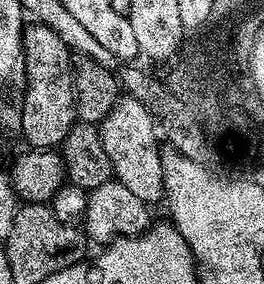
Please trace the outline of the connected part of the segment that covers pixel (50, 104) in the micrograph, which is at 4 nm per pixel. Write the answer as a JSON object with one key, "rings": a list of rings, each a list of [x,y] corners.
{"rings":[[[32,21],[24,28],[24,64],[28,86],[24,89],[24,112],[20,122],[22,139],[24,135],[27,146],[32,149],[59,148],[78,123],[73,52],[57,32]]]}

